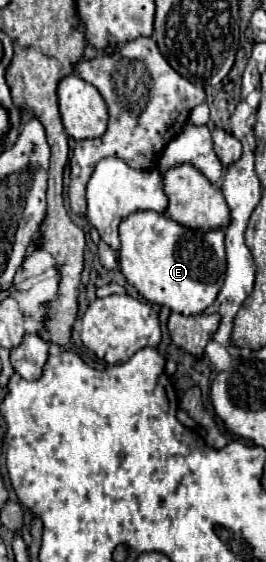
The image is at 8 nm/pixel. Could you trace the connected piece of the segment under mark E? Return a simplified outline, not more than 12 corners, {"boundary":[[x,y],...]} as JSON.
{"boundary":[[156,212],[120,224],[120,272],[148,302],[202,314],[224,230]]}

